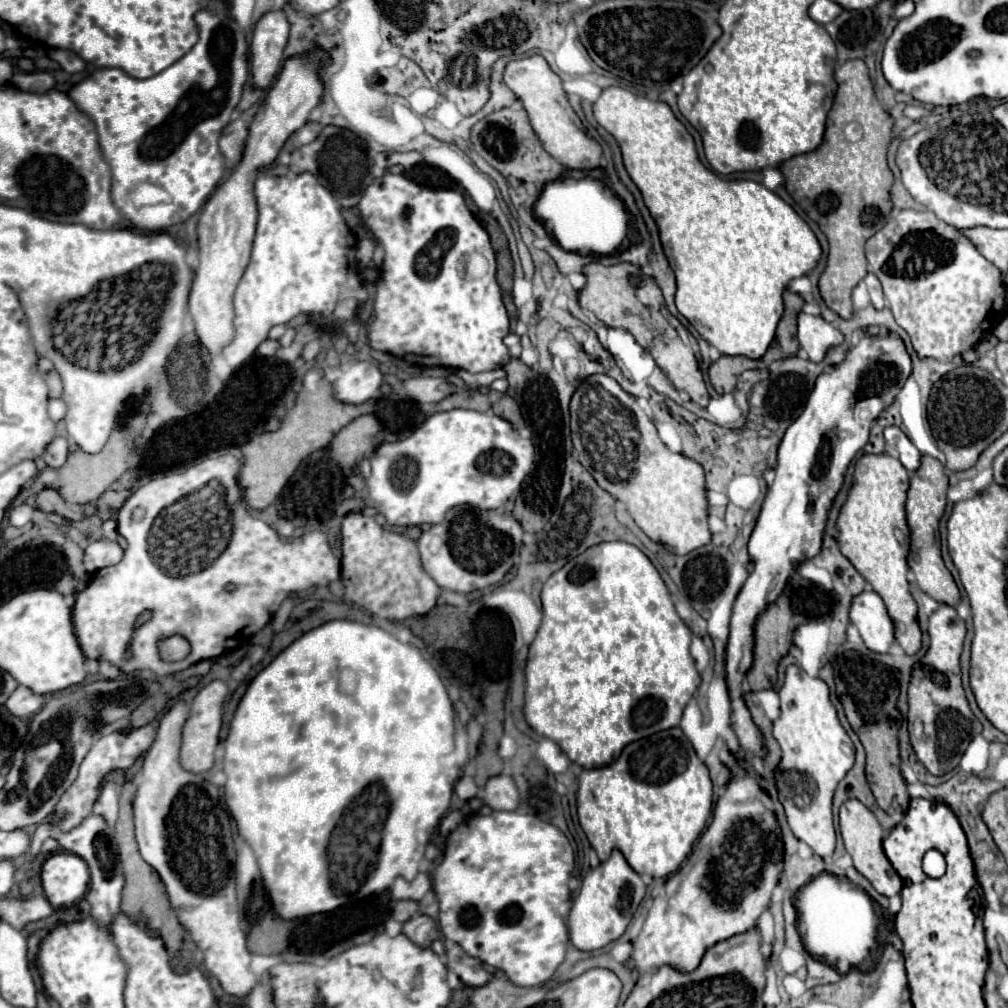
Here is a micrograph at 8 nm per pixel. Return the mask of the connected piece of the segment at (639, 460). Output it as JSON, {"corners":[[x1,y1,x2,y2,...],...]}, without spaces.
{"corners":[[606,374,584,378,572,394,570,418,578,462,606,492,626,504,646,536,680,556,710,542,702,466,684,454,670,452,652,420,614,378]]}

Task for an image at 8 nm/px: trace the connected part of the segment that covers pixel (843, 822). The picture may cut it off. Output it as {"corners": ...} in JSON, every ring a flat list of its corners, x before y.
{"corners":[[846,800,840,808,840,834,846,846,846,852,852,856,854,860,854,868,864,874,870,884,876,888,876,892,884,894,884,896,896,896,902,890,902,880,896,874,896,870,892,868,892,864,888,862,884,850,882,850,882,838,884,832,876,820,876,816,860,802,860,800]]}

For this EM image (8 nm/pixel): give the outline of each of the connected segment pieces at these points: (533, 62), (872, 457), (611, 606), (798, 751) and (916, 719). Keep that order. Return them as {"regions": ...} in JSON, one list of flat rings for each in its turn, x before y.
{"regions":[[[534,54,528,58,508,62,504,68,504,84,516,94,516,98,526,108,532,130,550,156,554,156,562,166,574,170,592,170,598,166,598,160,602,156,600,144,586,134,582,122,568,104,562,80,550,70,548,62,542,56]],[[864,454,854,466,854,484,848,490,846,502,838,516,838,546,854,568,872,584,874,592,884,600,888,614,894,622,896,644,906,654,916,654,922,646,922,632,916,622,916,602,908,590,908,564,910,530,906,524,906,490,908,472,898,458,888,454]],[[622,540,596,544,594,548,588,548,580,556,576,556,574,560,566,562,558,572,554,572,546,580,540,598,542,598,544,618,542,618,542,624,538,628,534,642,530,644,528,664,526,664,526,694,524,694,526,696,524,698,524,716,534,732,538,732,544,738,554,740,568,754,568,758,574,764,578,764,582,768,596,768,596,766,606,766,606,764,614,762,620,756,620,752,624,750,624,746,628,746,630,742,646,738,654,732,662,732,666,728,674,728,680,724,682,710,690,702,690,698,694,696,694,692,700,684,700,676,696,672,694,658,690,656,690,650,688,650,690,640,692,640,692,632,678,618,664,580,660,578,658,570,654,568,654,564,648,560,648,556,644,552,640,552,636,546,622,542]],[[790,664,778,696,780,716,772,722,772,734,782,748,782,758,776,768,778,798,794,836,804,840,814,854,830,858,836,846,832,794,836,784,854,764,854,744,840,726,830,702,830,690,820,678,812,678,798,666]],[[938,604,938,610,928,618,928,636,930,644,926,654,918,660,918,664,912,668,912,680,908,684,908,734,910,744,918,756,918,760,928,768,928,772,940,776,950,770,954,770,960,762,962,752,958,750,958,744,968,744,972,736,982,732,982,724,972,714,968,700,964,696,962,688,962,676,960,676,960,652,966,636,964,620,956,614,956,610,948,604]]]}

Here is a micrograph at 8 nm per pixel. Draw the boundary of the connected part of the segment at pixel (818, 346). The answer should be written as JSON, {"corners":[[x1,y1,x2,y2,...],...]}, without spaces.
{"corners":[[806,312,798,314,796,338,800,346,808,352,808,358,812,362,820,362,826,356,828,348,844,340,840,330,834,328,830,322,826,322,822,316,810,316]]}

